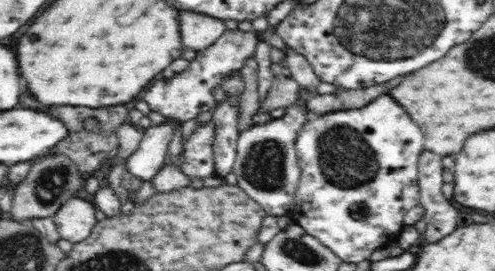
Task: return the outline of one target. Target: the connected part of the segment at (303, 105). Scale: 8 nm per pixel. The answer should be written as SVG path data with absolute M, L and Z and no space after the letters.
M300 87L298 101L286 106L282 117L273 118L262 125L253 125L239 134L232 172L238 180L237 185L261 205L268 215L283 216L295 203L301 176L295 142L298 132L310 118L307 100L311 100L314 95L309 89Z

